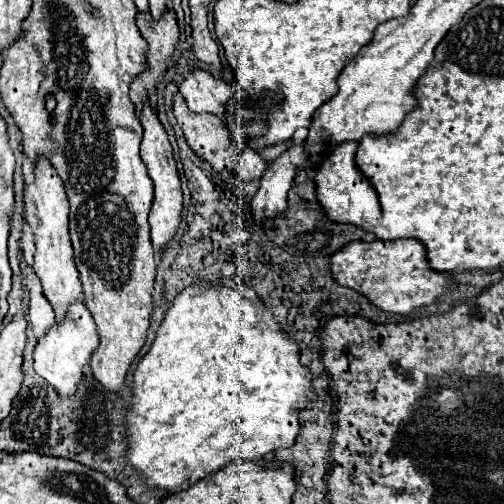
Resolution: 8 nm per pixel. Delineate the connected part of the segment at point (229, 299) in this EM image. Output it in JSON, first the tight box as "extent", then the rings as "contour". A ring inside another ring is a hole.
{"extent":[128,281,318,491],"contour":[[[198,281],[196,285],[190,285],[178,297],[174,299],[172,307],[168,309],[164,321],[160,323],[156,331],[156,341],[150,347],[150,351],[142,357],[138,363],[138,369],[134,373],[134,397],[132,397],[132,407],[128,411],[128,463],[136,467],[152,487],[160,487],[166,491],[184,491],[190,485],[194,485],[198,479],[210,477],[212,473],[220,471],[220,467],[236,461],[236,459],[248,459],[248,461],[258,461],[266,453],[276,451],[280,447],[292,447],[294,439],[298,435],[300,423],[298,423],[298,413],[316,403],[318,395],[312,385],[314,377],[312,371],[300,363],[300,353],[298,353],[298,343],[282,329],[282,325],[276,321],[274,313],[270,307],[258,297],[252,289],[244,287],[242,291],[238,287],[226,287],[220,283],[208,283],[208,281]]]}

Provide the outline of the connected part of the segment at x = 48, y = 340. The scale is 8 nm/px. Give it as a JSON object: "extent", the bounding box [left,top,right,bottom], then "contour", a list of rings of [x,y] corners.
{"extent":[34,303,98,399],"contour":[[[74,303],[70,305],[66,319],[62,323],[54,323],[38,343],[34,351],[34,371],[56,389],[60,399],[68,399],[76,395],[76,389],[84,377],[84,367],[90,363],[90,357],[94,349],[98,349],[98,343],[98,331],[90,311],[82,303]]]}

